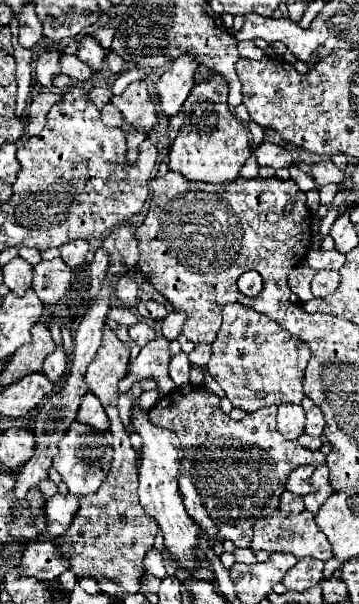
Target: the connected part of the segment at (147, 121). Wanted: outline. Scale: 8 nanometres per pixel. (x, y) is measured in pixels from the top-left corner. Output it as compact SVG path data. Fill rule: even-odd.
M145 81L131 83L121 95L113 95L111 103L121 109L127 125L135 127L135 133L151 135L157 127L157 107L151 99L151 91Z

